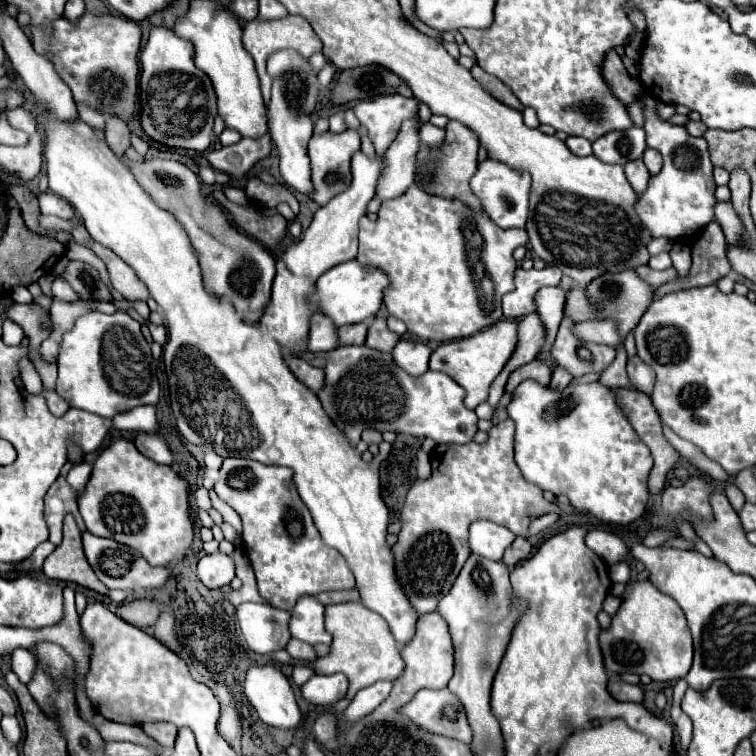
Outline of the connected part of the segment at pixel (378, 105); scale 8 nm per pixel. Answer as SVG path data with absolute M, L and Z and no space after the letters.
M381 95L373 101L361 101L353 109L361 125L369 129L375 151L383 155L395 139L401 123L409 119L409 115L417 113L417 99L403 95Z

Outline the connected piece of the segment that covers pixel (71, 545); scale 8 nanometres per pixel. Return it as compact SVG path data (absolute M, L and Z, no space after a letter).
M73 515L65 517L63 543L45 559L43 573L49 579L71 581L71 583L77 583L81 587L103 593L103 595L107 595L107 591L109 591L97 579L97 575L93 575L93 569L85 559L83 545L81 545L81 531L79 531Z

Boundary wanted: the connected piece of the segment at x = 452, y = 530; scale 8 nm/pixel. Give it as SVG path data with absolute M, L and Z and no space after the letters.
M505 419L497 423L489 431L489 441L485 445L467 443L467 445L439 445L433 451L433 475L427 481L415 481L413 487L407 493L405 507L401 511L403 529L399 533L399 541L393 545L395 565L397 565L397 577L399 583L405 587L405 593L409 595L409 601L413 607L417 607L417 613L431 613L437 609L439 601L449 593L453 587L463 563L467 561L471 549L469 549L469 525L477 519L489 519L495 521L509 531L513 531L519 537L527 537L529 525L533 519L555 513L557 507L549 501L545 501L543 491L525 481L521 475L515 459L513 459L513 437L515 437L515 423L513 419Z

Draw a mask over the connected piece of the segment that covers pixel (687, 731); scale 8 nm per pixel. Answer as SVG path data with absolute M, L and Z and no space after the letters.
M673 705L673 707L671 707L671 721L673 721L675 733L677 733L677 737L679 737L681 749L687 751L687 747L689 747L689 743L691 743L691 731L693 731L691 719L689 719L677 705Z

